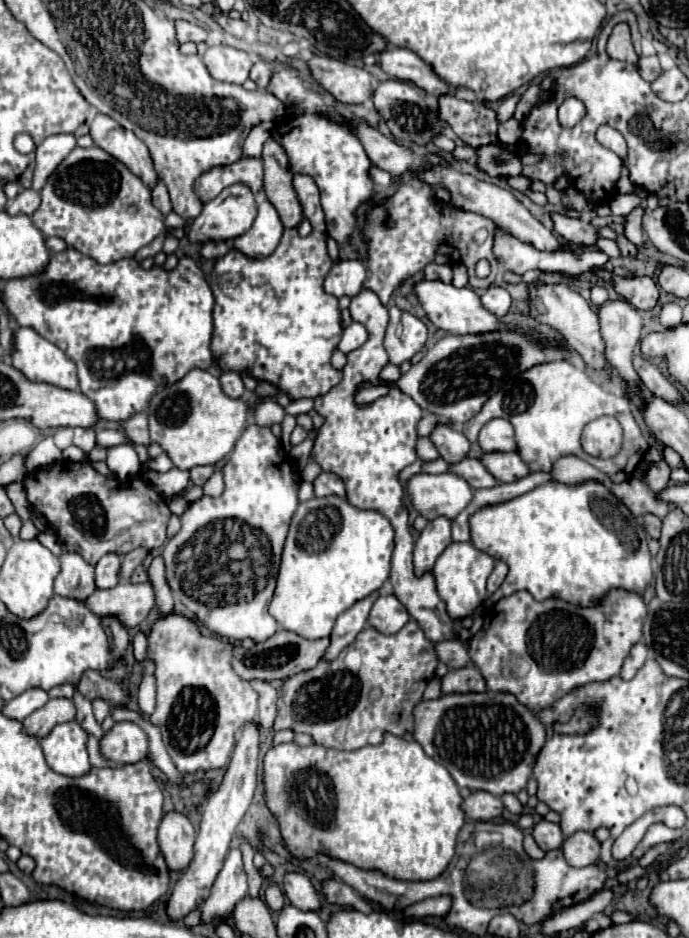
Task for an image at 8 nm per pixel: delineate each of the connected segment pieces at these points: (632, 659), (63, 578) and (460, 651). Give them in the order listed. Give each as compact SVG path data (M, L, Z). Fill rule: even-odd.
M638 642L638 644L630 650L628 658L624 660L624 666L622 666L622 670L620 670L620 676L622 676L624 680L632 680L632 678L636 676L636 672L642 668L642 664L646 662L646 658L648 658L648 650L646 650L646 646L644 646L642 642Z
M64 552L60 556L62 570L54 582L54 592L58 596L86 600L94 590L94 566L90 566L80 554Z
M446 640L446 642L436 644L436 654L438 654L440 662L444 662L450 670L466 668L472 664L470 654L460 640Z

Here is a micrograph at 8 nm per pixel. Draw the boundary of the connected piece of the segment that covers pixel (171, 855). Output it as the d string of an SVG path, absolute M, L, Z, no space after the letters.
M164 814L158 832L158 844L170 870L182 872L186 866L190 866L190 858L194 858L194 838L196 830L184 814Z

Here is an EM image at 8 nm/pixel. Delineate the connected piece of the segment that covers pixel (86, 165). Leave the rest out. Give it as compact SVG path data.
M76 146L44 184L42 204L32 214L32 222L46 234L66 240L68 246L94 258L98 264L110 264L132 258L142 246L168 232L182 239L182 228L168 229L164 214L148 198L148 188L122 162L98 146Z

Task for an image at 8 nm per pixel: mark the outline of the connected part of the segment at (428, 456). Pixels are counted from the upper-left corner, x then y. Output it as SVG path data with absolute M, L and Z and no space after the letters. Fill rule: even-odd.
M420 438L418 444L416 444L416 452L418 452L418 458L422 458L424 462L432 462L436 458L440 458L436 446L430 442L430 438Z

